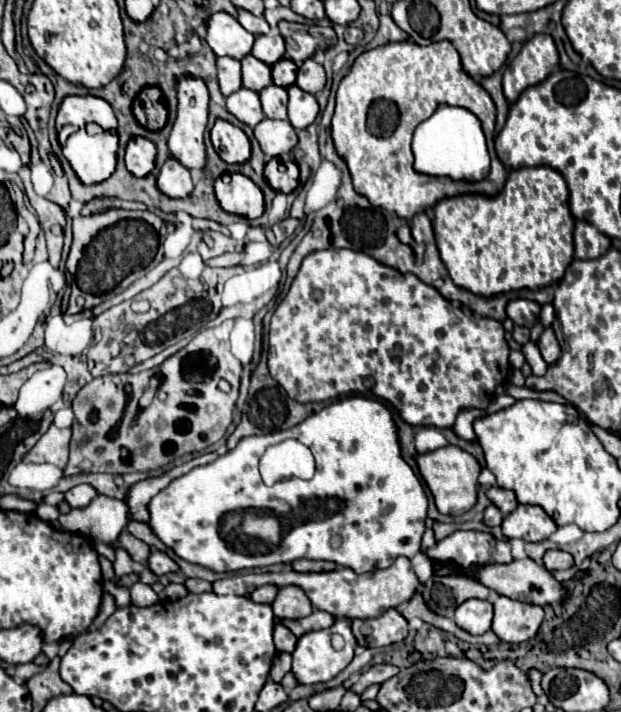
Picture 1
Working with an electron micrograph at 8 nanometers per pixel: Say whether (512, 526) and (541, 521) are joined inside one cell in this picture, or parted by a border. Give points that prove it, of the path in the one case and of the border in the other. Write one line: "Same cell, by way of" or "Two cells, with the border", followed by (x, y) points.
Same cell, by way of (513, 524)

